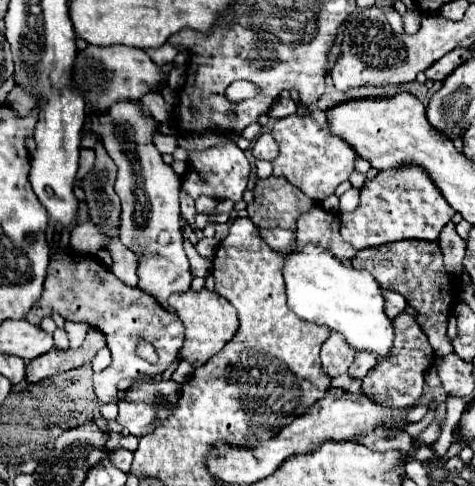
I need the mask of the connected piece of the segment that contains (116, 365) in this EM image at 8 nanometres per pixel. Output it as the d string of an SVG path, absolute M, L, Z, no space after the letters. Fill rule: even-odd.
M73 250L51 256L43 294L39 302L35 302L35 308L27 312L27 320L39 324L43 316L51 316L53 312L59 312L65 320L87 322L89 326L105 334L107 348L111 350L111 364L107 366L107 370L93 374L93 390L101 402L119 400L117 382L123 378L137 378L141 374L153 378L157 374L163 374L167 366L177 360L185 338L183 322L179 322L175 314L163 310L155 298L143 294L143 290L139 288L131 288L119 282L95 256L77 254ZM139 340L147 340L149 344L153 344L159 356L157 364L149 364L135 354L135 346Z

